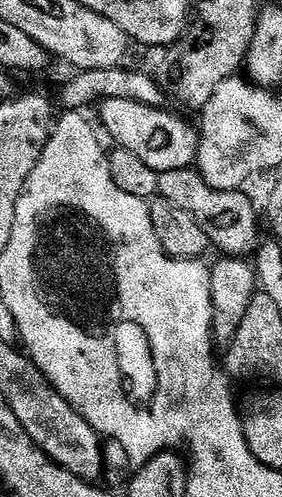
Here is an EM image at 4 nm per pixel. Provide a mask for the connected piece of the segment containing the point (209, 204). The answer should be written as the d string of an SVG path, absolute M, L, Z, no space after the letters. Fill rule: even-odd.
M195 167L183 168L182 170L166 170L160 173L158 178L159 199L166 202L174 202L174 206L182 206L182 210L186 210L186 214L194 214L194 222L198 222L198 226L202 226L209 245L213 249L217 248L220 254L228 258L244 258L249 254L255 253L262 240L262 235L260 236L261 213L260 216L256 213L256 204L246 193L247 191L244 190L231 192L230 190L208 188Z

